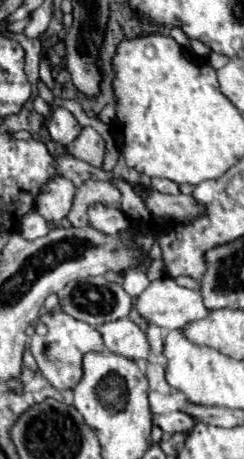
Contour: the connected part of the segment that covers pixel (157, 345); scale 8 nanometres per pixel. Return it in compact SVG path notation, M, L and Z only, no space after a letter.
M149 326L149 330L147 330L147 338L149 338L149 346L151 346L151 352L155 354L155 356L159 356L161 352L163 352L163 332L161 332L161 328L157 328L157 326Z

